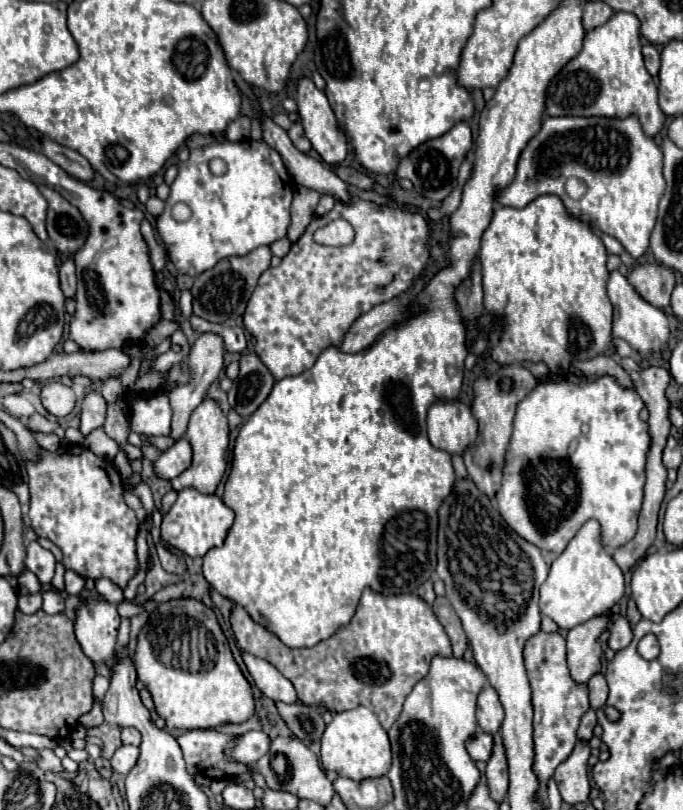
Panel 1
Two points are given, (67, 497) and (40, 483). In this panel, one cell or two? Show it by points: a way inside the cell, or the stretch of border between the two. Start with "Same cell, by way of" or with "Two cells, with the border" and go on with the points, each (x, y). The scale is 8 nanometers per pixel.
Same cell, by way of (60, 503)

